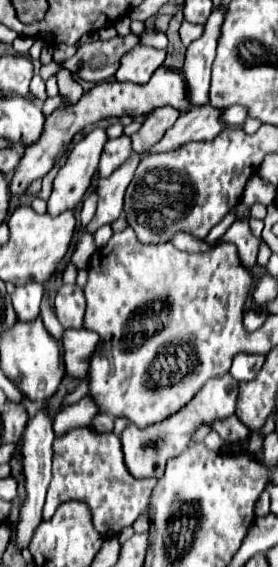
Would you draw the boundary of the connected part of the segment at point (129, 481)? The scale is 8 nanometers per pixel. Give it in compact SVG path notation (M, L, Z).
M78 427L62 437L56 437L54 441L52 483L42 517L50 519L64 501L86 501L92 509L94 527L98 533L112 539L146 511L154 485L154 479L136 479L126 471L122 447L118 445L118 437L114 433L92 433L88 427Z

